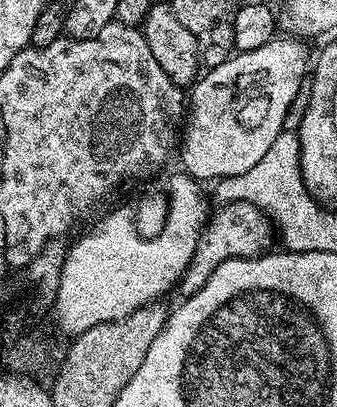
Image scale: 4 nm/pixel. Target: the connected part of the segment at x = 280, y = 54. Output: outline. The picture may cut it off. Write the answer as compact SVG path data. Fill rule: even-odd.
M272 39L260 46L260 50L227 55L207 76L206 73L199 75L194 81L188 92L188 123L180 140L181 167L193 180L217 182L244 174L244 170L252 170L252 166L256 166L264 154L268 154L268 146L272 146L272 142L276 142L278 135L283 132L284 114L296 97L301 79L308 75L308 60L306 64L306 48L301 39L282 39L286 40Z

